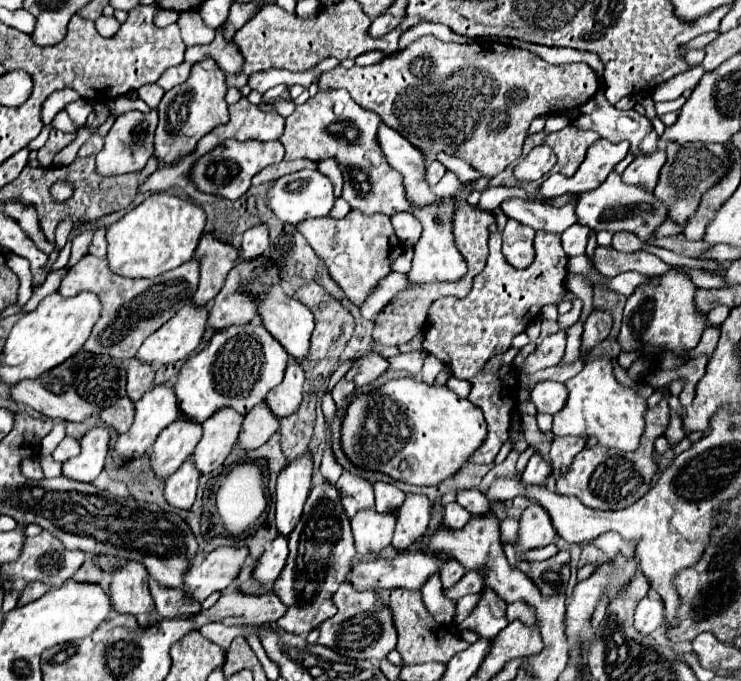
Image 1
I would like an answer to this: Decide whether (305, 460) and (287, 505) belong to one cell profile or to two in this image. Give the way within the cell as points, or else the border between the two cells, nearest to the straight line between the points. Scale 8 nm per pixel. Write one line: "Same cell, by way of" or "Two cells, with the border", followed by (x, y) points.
Same cell, by way of (289, 490)

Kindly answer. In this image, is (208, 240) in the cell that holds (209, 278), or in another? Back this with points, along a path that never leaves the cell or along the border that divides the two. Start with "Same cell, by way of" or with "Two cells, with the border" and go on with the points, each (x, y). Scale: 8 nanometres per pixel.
Same cell, by way of (210, 259)

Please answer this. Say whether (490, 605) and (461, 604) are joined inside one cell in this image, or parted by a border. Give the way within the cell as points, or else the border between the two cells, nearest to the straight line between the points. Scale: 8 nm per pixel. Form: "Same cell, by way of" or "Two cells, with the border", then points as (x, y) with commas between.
Two cells, with the border (458, 624), (470, 616), (478, 601), (480, 601), (482, 593)

